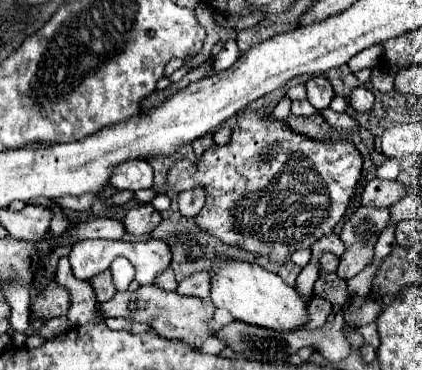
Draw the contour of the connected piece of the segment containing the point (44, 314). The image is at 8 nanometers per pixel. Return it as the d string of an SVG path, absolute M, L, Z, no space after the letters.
M52 281L44 289L42 295L36 295L32 287L32 309L30 311L42 321L66 315L68 303L70 303L70 293L64 287L60 287L56 281Z

